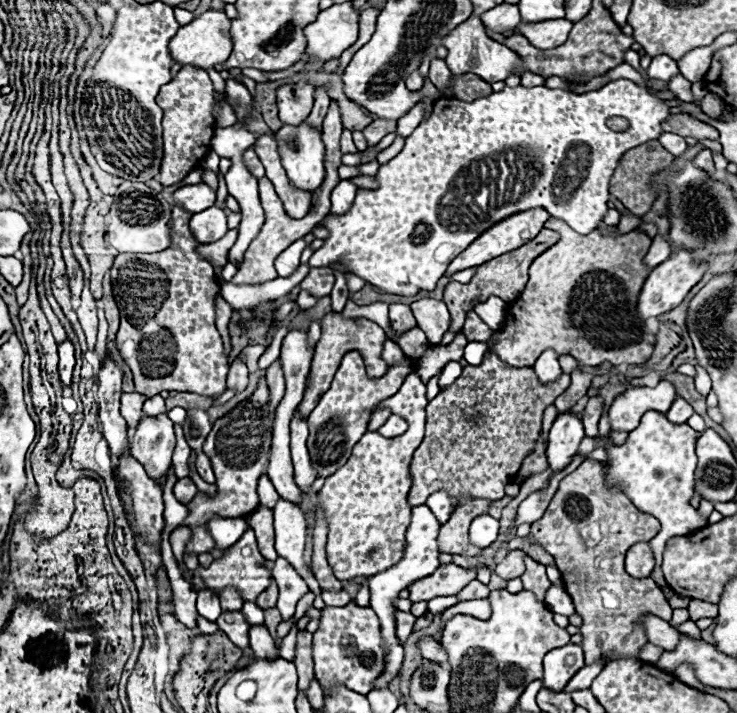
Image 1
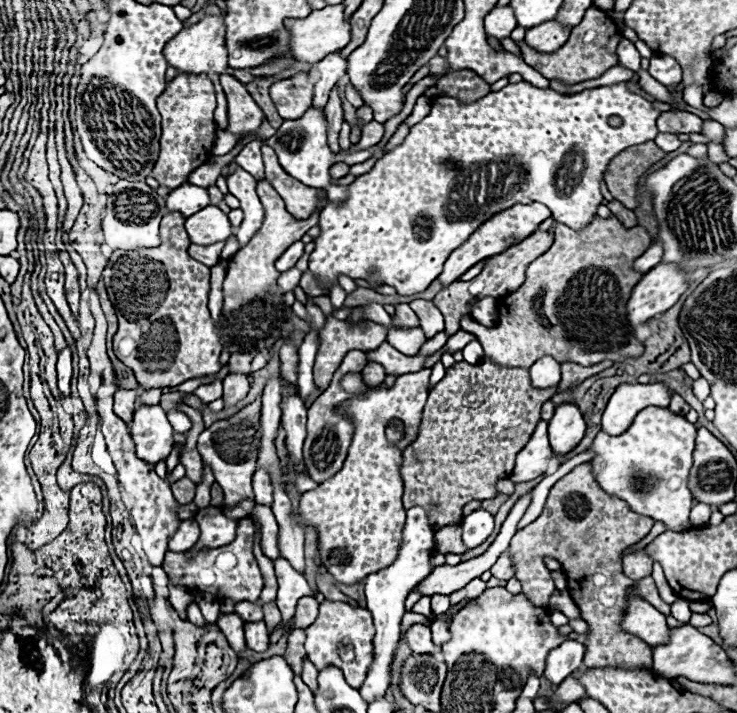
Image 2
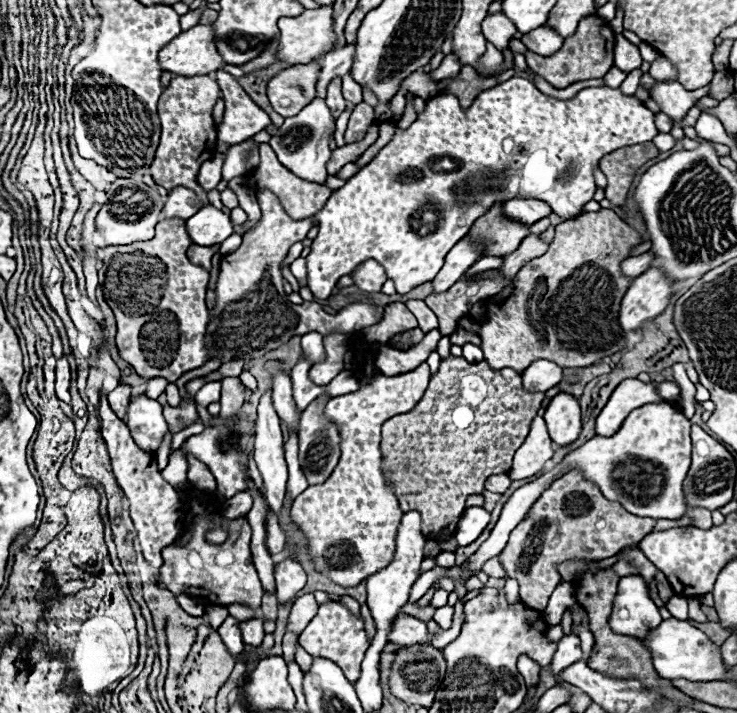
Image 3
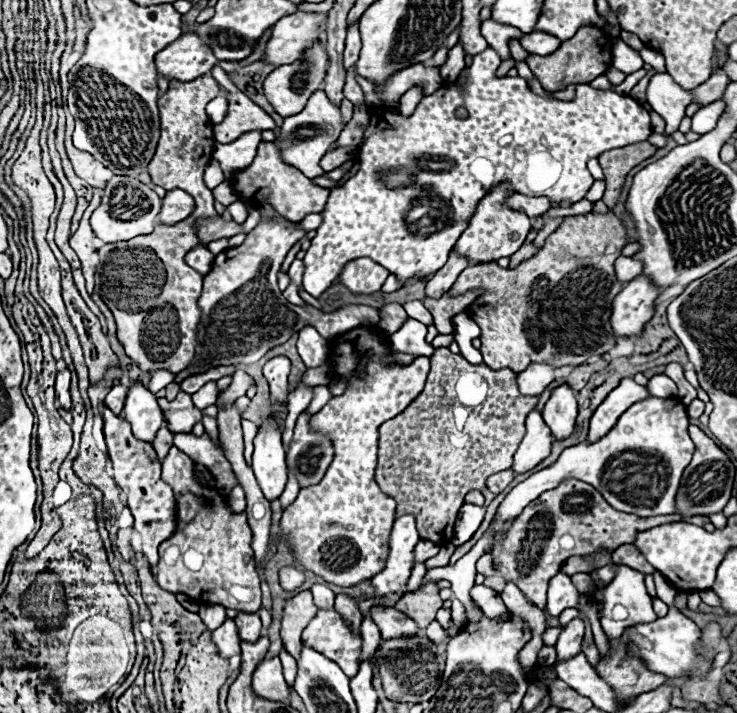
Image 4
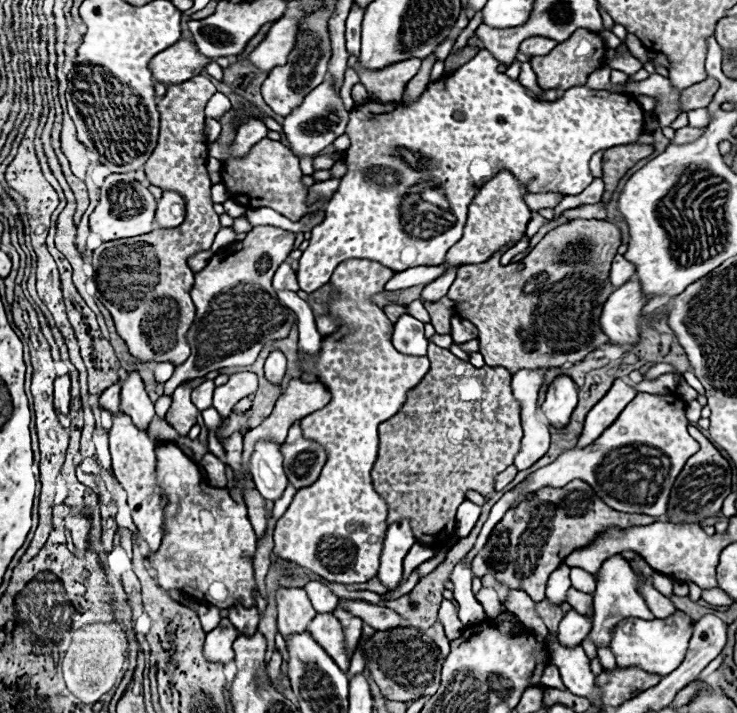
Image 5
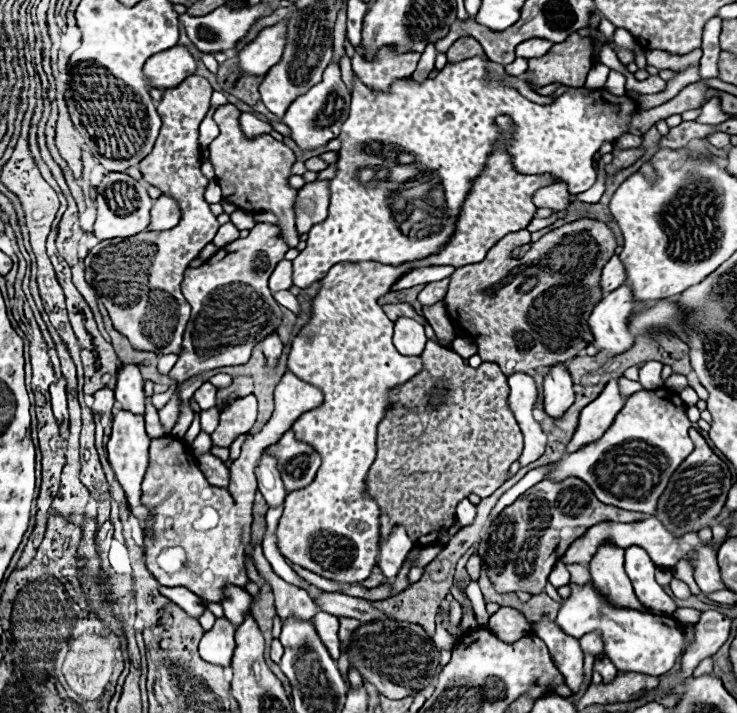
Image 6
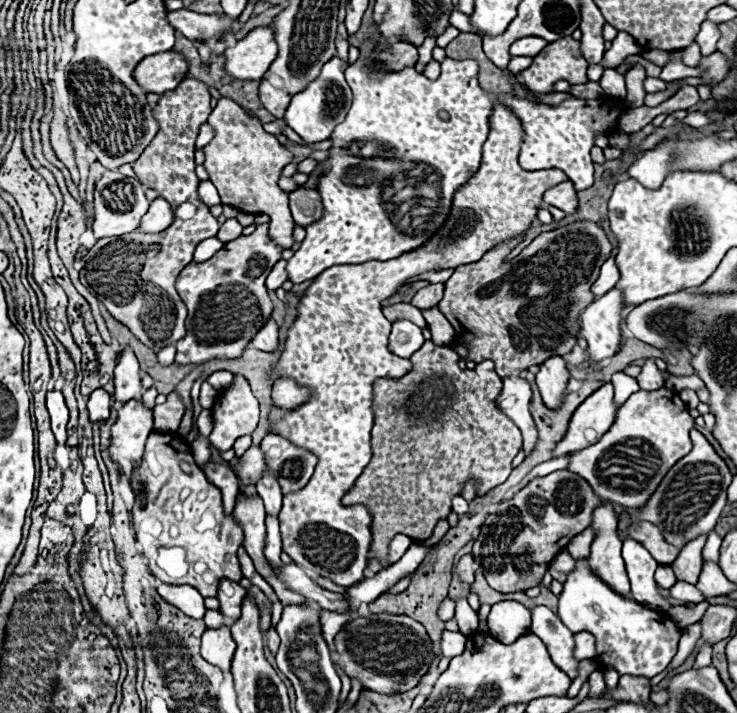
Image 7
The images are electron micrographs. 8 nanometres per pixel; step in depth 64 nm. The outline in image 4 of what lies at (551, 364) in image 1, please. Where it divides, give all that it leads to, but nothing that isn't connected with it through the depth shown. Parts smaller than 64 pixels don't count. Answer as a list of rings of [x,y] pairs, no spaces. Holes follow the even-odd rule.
[[[530,364],[518,374],[518,388],[526,396],[542,394],[550,382],[554,382],[554,366],[550,364]]]

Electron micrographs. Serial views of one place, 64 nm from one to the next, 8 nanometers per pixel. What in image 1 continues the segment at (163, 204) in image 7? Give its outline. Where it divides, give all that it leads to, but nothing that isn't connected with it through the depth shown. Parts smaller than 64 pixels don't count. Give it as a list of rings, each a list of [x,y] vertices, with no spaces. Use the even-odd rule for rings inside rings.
[[[204,182],[188,184],[188,186],[182,186],[182,188],[178,188],[174,192],[174,204],[184,206],[192,214],[202,212],[202,210],[206,210],[206,208],[216,204],[216,190],[212,190]]]

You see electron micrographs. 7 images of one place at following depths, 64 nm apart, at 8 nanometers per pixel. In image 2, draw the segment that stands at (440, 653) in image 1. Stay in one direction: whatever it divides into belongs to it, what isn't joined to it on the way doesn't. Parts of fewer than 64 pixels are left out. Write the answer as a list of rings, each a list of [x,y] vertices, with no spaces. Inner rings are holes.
[[[414,624],[408,632],[402,634],[404,640],[408,640],[408,646],[416,652],[416,654],[438,654],[440,646],[432,644],[430,640],[430,628],[422,626],[422,624]]]

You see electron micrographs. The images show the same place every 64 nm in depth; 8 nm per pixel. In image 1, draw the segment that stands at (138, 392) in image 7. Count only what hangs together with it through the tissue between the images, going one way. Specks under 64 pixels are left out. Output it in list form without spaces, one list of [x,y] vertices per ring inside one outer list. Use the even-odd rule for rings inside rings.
[[[168,416],[142,418],[132,442],[132,456],[144,464],[146,474],[156,480],[158,486],[166,486],[176,436]]]

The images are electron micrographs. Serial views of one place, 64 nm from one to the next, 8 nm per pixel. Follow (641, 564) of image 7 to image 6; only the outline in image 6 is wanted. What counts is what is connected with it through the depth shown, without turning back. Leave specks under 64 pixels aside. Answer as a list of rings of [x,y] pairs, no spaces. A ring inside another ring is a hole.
[[[628,548],[626,550],[626,572],[632,580],[634,592],[638,600],[654,614],[672,614],[678,606],[674,600],[664,592],[664,588],[654,580],[656,566],[650,562],[648,554],[642,548]]]

